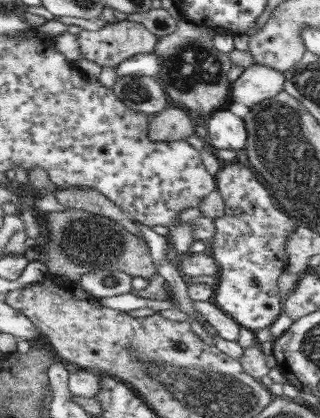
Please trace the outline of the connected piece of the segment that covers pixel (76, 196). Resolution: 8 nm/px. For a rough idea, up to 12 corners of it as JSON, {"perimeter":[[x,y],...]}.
{"perimeter":[[57,189],[66,208],[112,218],[142,236],[137,222],[97,189]]}

